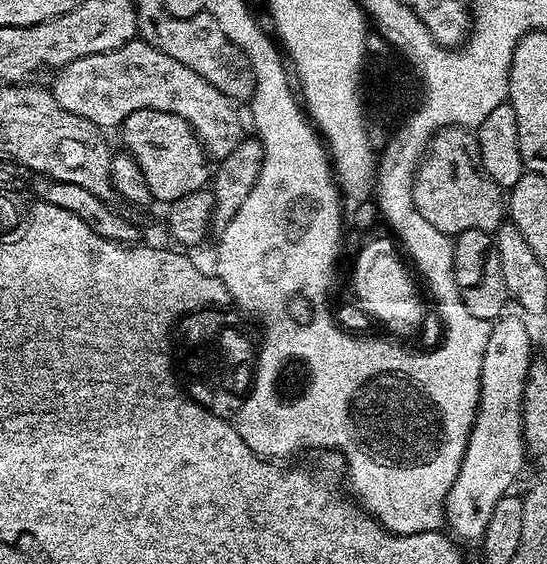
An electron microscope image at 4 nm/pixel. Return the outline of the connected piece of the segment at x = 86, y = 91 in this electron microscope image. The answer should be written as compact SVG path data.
M141 39L129 41L127 45L111 53L88 55L84 59L68 63L63 69L57 70L55 77L58 78L55 79L54 85L52 84L52 92L56 103L60 103L64 111L72 111L72 115L80 115L96 123L103 131L110 131L113 125L114 128L121 126L122 121L128 119L128 115L132 115L132 111L155 109L165 113L175 113L180 115L180 119L189 123L201 141L203 149L214 159L221 159L231 154L244 136L242 121L234 110L237 109L235 102L220 91L216 91L216 87L212 87L208 79L196 75L196 71L184 67L184 63L176 63L176 59L164 55L164 51L152 47Z

